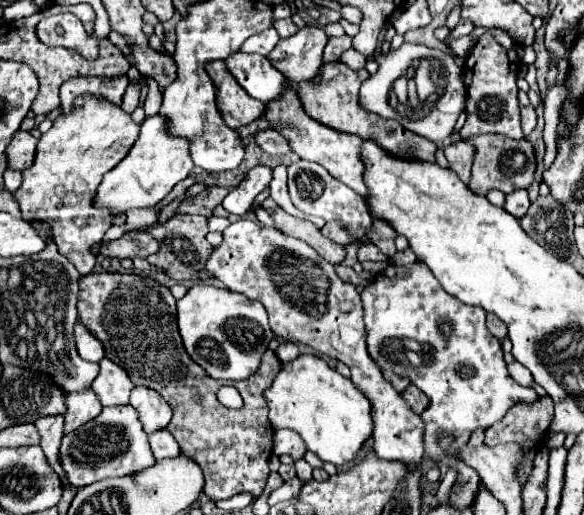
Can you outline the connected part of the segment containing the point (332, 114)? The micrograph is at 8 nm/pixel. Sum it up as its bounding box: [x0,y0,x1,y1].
[295,61,437,161]

